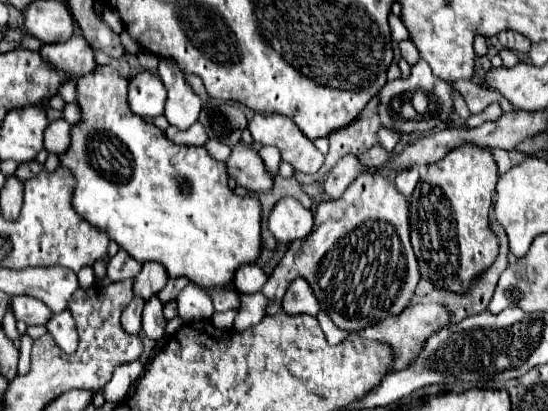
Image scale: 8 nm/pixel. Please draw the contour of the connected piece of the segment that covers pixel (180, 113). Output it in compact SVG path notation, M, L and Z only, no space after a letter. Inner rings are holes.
M160 59L158 75L168 91L164 115L170 125L178 127L180 131L186 131L190 125L196 123L198 113L202 111L202 101L188 85L184 73L180 71L178 63L174 63L174 59Z

